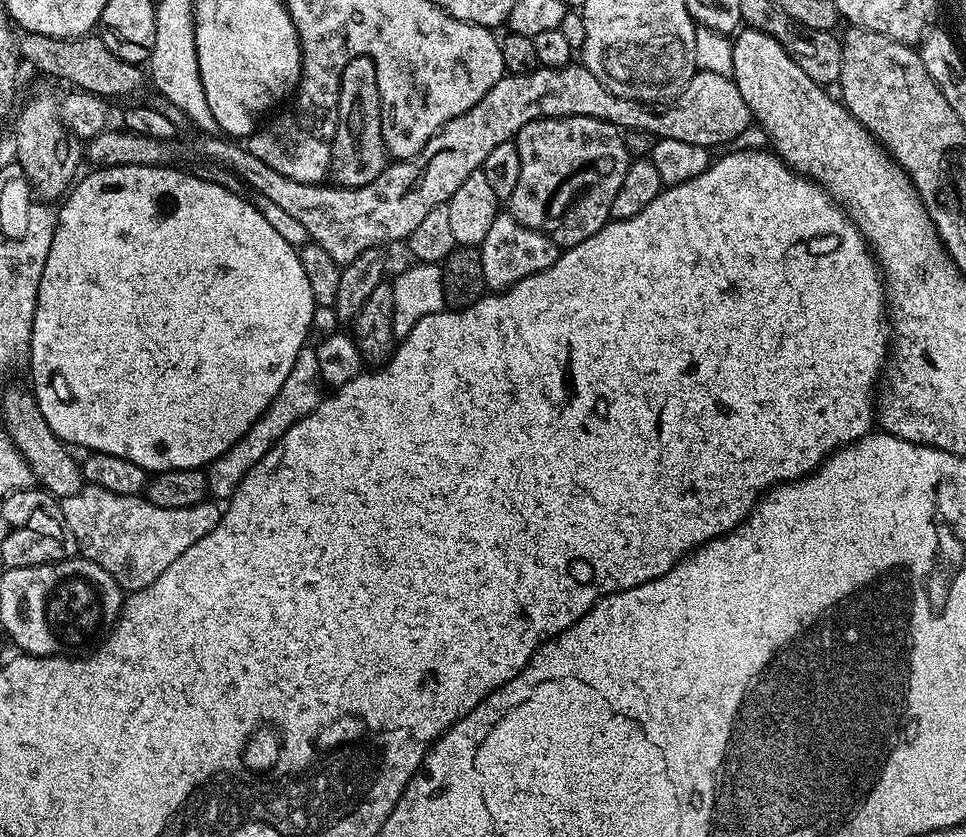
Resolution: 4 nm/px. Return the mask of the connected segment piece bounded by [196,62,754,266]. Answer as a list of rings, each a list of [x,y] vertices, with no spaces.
[[[573,62],[564,68],[538,66],[533,72],[506,74],[477,104],[470,106],[466,114],[458,114],[458,118],[446,122],[418,154],[389,163],[384,172],[366,186],[341,188],[328,182],[294,182],[294,178],[286,178],[286,174],[278,174],[278,170],[266,166],[262,158],[254,158],[243,143],[220,134],[201,135],[196,148],[203,159],[228,168],[249,189],[254,188],[257,195],[270,198],[279,209],[302,222],[311,243],[322,246],[336,264],[343,266],[354,262],[367,248],[380,248],[391,240],[407,241],[414,226],[418,226],[430,210],[447,205],[454,190],[458,190],[470,174],[483,169],[486,154],[490,154],[494,146],[515,138],[522,126],[546,116],[598,118],[621,130],[650,130],[652,136],[661,140],[678,138],[709,150],[715,150],[719,144],[729,145],[742,130],[754,124],[750,106],[746,106],[746,98],[742,98],[731,76],[698,70],[674,99],[649,102],[622,98],[606,90],[583,63]]]

